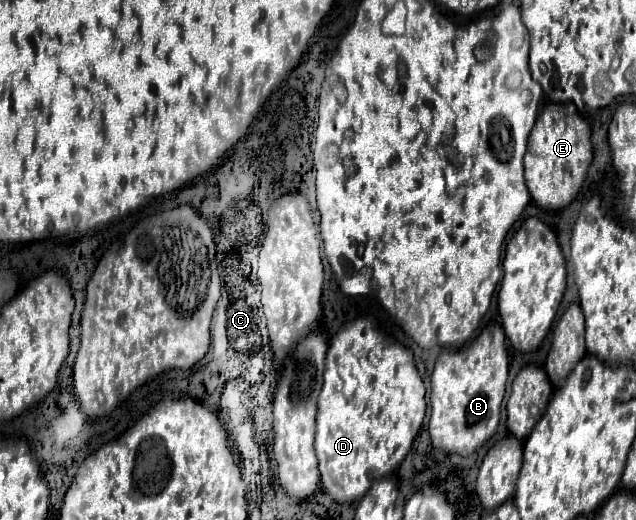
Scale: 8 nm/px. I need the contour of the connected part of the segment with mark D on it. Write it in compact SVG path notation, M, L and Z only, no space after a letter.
M364 316L358 318L352 326L340 330L336 336L332 336L328 352L326 352L326 370L324 370L324 386L318 398L318 416L316 416L316 454L318 454L318 462L320 462L320 474L322 474L322 490L326 494L330 494L334 498L334 502L338 504L350 504L350 502L358 502L358 498L362 498L362 494L366 494L366 490L370 490L370 482L374 482L374 478L386 478L386 474L394 474L398 470L398 466L402 464L404 456L410 452L412 442L422 426L424 414L426 414L426 388L424 382L416 370L412 352L408 348L404 348L400 342L396 342L394 338L386 336L384 332L378 330L376 326L376 318L374 316Z

